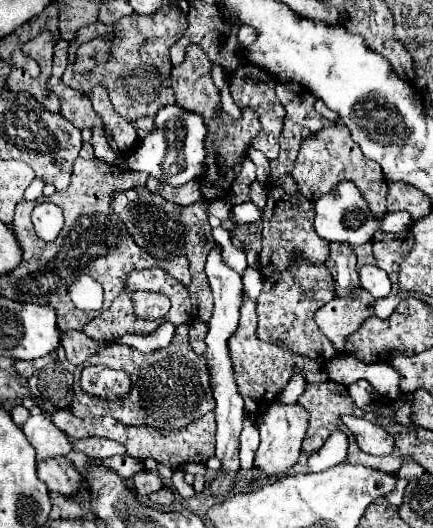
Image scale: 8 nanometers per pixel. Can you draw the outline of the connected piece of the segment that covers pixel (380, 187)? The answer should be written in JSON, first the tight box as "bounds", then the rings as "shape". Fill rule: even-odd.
{"bounds":[291,124,387,220],"shape":[[[333,124],[329,128],[323,128],[321,132],[317,132],[317,134],[309,136],[307,140],[303,140],[291,176],[295,178],[295,182],[299,186],[299,192],[311,202],[319,200],[325,194],[331,194],[331,190],[335,190],[335,186],[339,182],[349,180],[359,188],[361,196],[367,200],[369,210],[371,210],[375,220],[381,218],[383,212],[385,212],[387,182],[383,180],[381,168],[379,168],[379,164],[375,164],[373,160],[363,156],[361,148],[353,142],[349,130],[345,126],[341,126],[341,124]]]}

